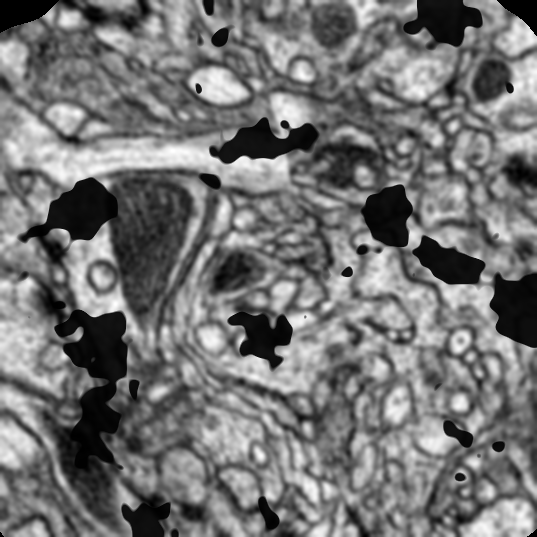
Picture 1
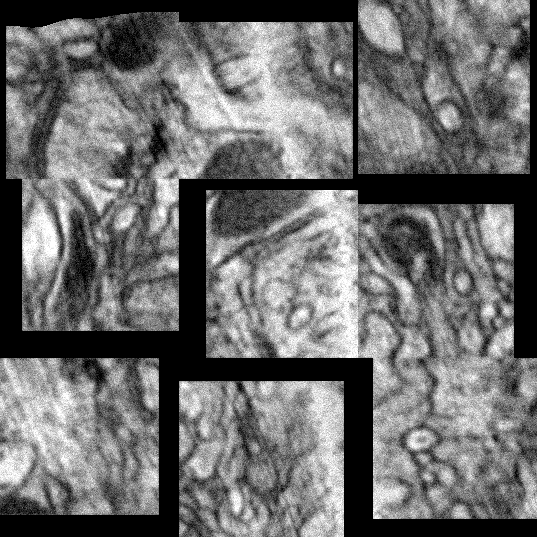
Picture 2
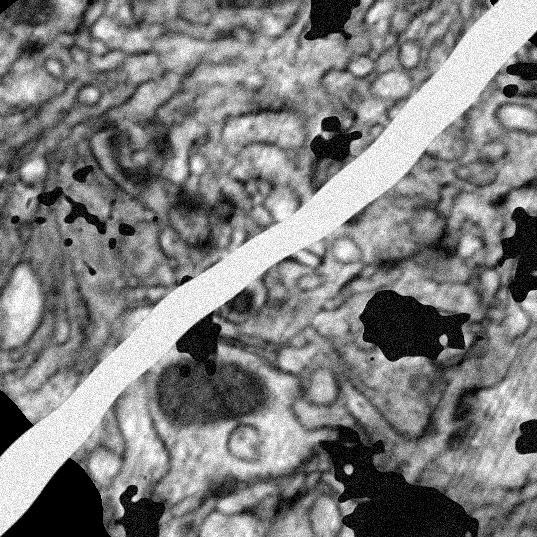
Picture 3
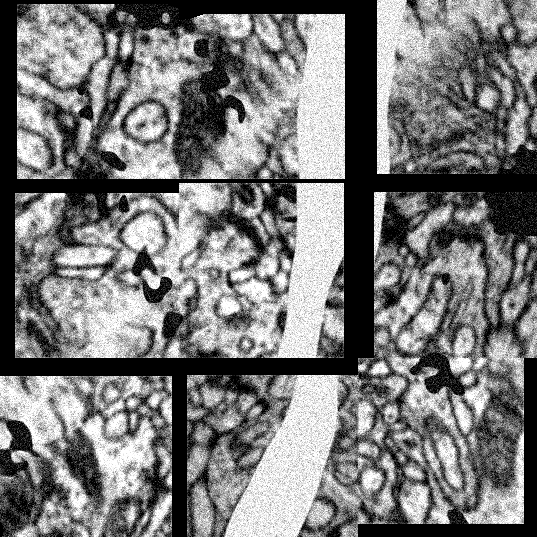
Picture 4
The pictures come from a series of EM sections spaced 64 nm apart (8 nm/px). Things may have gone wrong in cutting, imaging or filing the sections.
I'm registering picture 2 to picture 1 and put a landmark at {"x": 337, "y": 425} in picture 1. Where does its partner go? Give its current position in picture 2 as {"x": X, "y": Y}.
{"x": 276, "y": 469}

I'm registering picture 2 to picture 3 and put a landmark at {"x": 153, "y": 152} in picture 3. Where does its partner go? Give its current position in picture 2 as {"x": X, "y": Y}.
{"x": 403, "y": 257}

